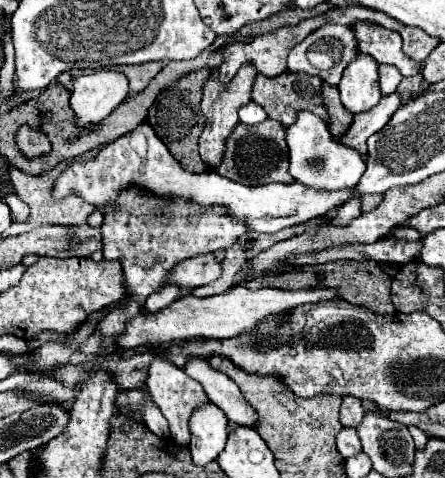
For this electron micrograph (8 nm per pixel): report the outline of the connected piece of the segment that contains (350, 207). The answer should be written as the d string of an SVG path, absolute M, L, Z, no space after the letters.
M351 198L351 202L347 202L339 214L331 220L333 226L347 226L355 216L359 214L359 198Z

